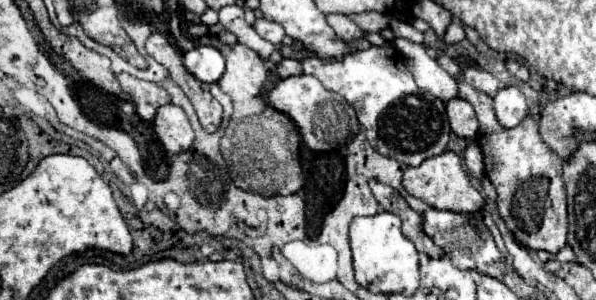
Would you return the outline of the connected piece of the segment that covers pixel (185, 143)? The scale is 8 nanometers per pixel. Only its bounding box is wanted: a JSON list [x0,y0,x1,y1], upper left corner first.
[154,104,194,156]

